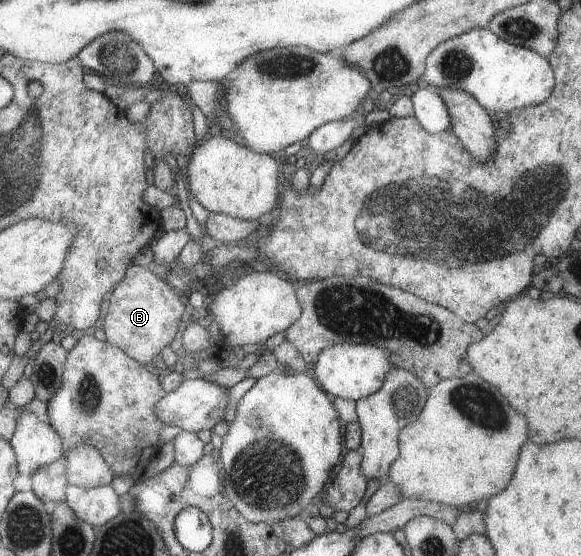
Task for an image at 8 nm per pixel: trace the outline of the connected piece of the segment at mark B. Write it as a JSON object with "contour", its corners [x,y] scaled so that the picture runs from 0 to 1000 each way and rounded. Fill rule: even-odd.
{"contour":[[[222,477],[212,493],[212,504],[189,527],[182,547],[186,558],[181,559],[174,588],[179,615],[203,624],[244,658],[275,637],[306,595],[313,549],[299,523],[279,502],[272,502],[272,489],[260,491],[244,480]]]}

